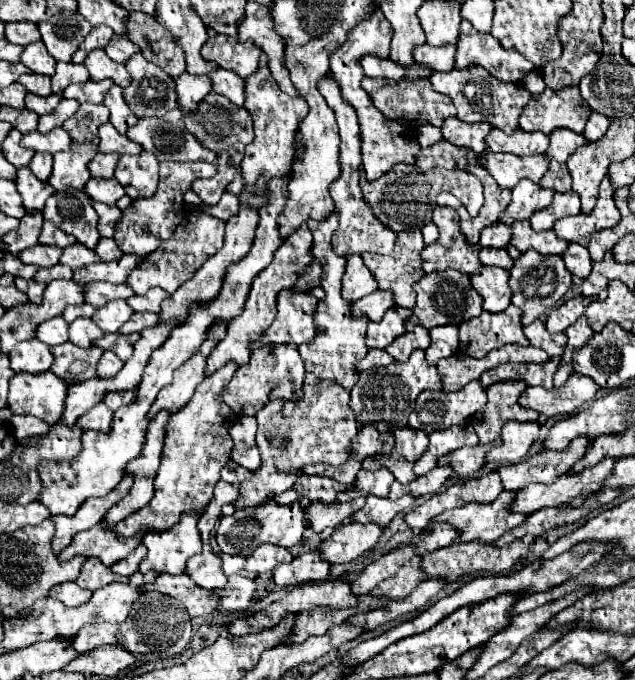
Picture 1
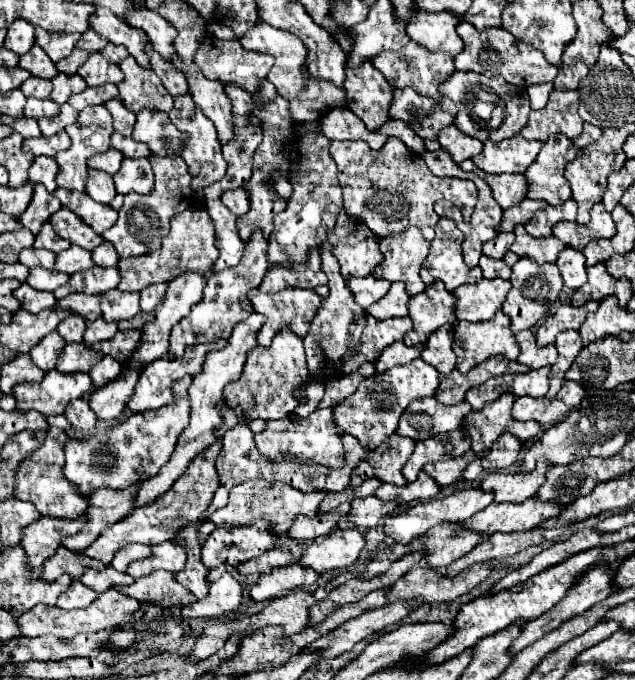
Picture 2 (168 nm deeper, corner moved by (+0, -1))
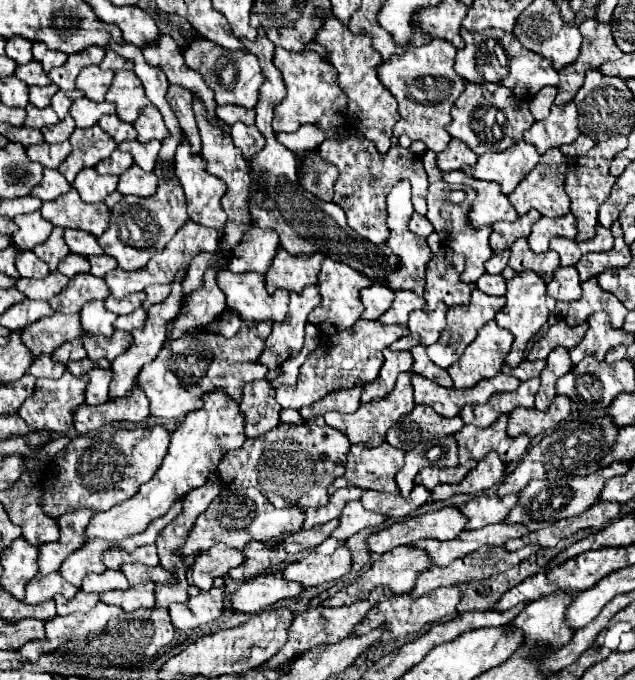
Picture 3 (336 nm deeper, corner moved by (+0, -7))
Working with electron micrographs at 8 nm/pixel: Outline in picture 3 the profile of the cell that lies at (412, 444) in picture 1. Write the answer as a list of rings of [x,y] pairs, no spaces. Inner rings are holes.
[[[387,442],[375,448],[355,444],[349,450],[343,478],[349,486],[397,494],[399,488],[395,484],[395,472],[403,466],[403,456],[403,450],[391,448]]]

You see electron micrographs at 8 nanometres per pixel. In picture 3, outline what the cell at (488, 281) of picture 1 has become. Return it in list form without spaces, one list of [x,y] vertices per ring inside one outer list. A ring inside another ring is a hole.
[[[473,290],[471,292],[471,304],[469,306],[459,306],[459,308],[449,308],[447,310],[447,326],[439,338],[439,342],[435,342],[433,346],[427,346],[427,356],[441,368],[449,368],[453,362],[459,360],[459,356],[463,354],[463,350],[475,340],[477,332],[495,318],[495,312],[499,312],[499,308],[503,308],[503,296],[495,298],[495,296],[487,296],[485,292]]]

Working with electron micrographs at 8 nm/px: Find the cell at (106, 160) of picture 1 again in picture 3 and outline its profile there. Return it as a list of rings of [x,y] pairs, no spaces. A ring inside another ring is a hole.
[[[113,150],[113,154],[107,158],[107,160],[101,160],[95,170],[99,174],[123,174],[127,168],[133,166],[133,156],[127,154],[127,152],[121,152],[121,150]]]

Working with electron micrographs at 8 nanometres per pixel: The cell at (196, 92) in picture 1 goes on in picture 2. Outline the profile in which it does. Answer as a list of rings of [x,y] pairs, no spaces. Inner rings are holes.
[[[191,92],[181,94],[181,96],[173,98],[173,100],[175,100],[175,106],[169,112],[171,122],[179,130],[189,134],[189,140],[185,142],[185,148],[183,148],[181,156],[187,162],[187,166],[191,168],[191,172],[193,172],[193,198],[203,198],[203,188],[217,182],[219,178],[223,178],[223,174],[227,170],[227,162],[221,156],[221,142],[217,138],[217,130],[215,130],[213,122],[195,106],[195,102],[191,98]]]

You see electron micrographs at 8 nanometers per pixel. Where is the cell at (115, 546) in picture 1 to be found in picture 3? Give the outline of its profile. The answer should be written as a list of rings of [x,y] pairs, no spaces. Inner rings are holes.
[[[51,572],[51,576],[35,576],[25,586],[25,604],[41,604],[43,600],[51,600],[55,594],[63,594],[65,598],[73,598],[79,588],[73,584],[67,584],[57,572]]]

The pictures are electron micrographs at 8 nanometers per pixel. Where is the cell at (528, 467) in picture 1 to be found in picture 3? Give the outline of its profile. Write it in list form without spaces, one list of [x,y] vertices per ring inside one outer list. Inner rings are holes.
[[[477,496],[473,500],[469,500],[467,504],[461,506],[463,516],[467,516],[467,524],[465,530],[477,530],[483,528],[487,524],[497,524],[503,522],[503,516],[507,516],[507,512],[515,506],[515,496]]]

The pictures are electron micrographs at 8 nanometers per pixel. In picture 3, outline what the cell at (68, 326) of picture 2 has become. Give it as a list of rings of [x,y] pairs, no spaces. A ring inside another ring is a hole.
[[[75,338],[75,340],[71,340],[71,342],[63,344],[63,348],[57,348],[57,350],[53,352],[53,356],[51,356],[51,358],[53,358],[55,362],[67,364],[67,362],[71,362],[71,360],[87,358],[87,352],[85,352],[85,348],[83,348],[81,340],[79,340],[79,338]]]

